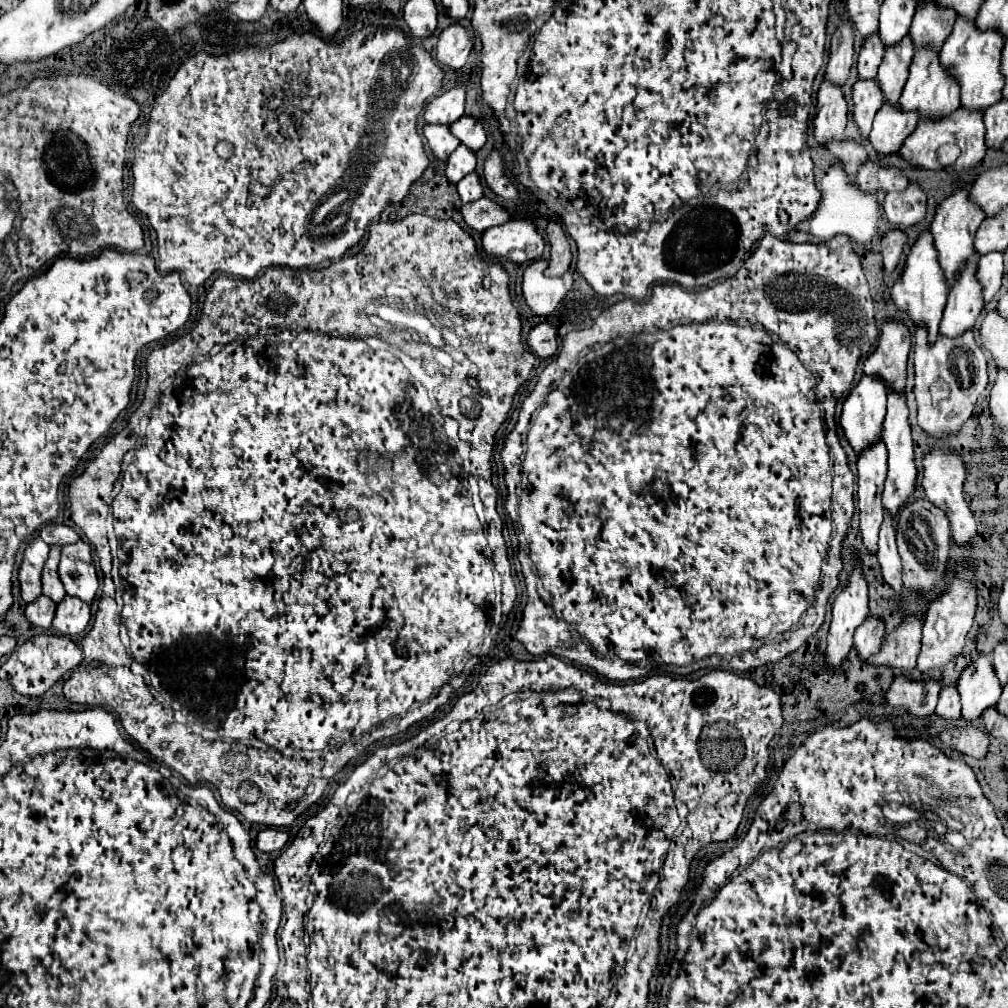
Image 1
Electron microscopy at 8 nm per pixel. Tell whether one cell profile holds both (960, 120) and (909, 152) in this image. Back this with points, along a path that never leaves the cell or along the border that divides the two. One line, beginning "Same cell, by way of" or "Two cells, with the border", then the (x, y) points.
Same cell, by way of (950, 128), (923, 137)

